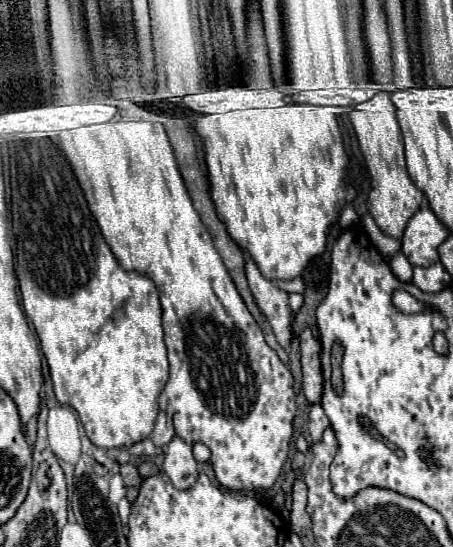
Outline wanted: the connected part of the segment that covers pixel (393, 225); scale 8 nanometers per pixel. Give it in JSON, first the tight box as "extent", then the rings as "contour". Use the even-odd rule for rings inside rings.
{"extent":[348,93,424,239],"contour":[[[376,93],[370,101],[362,103],[360,107],[372,107],[372,111],[352,109],[348,117],[354,127],[356,139],[360,143],[360,151],[366,159],[368,173],[370,173],[370,193],[366,205],[382,233],[394,239],[402,239],[404,227],[408,225],[416,209],[420,209],[424,193],[418,191],[412,179],[408,177],[406,161],[404,161],[404,141],[402,141],[400,125],[396,121],[396,109],[390,101],[390,93]]]}

